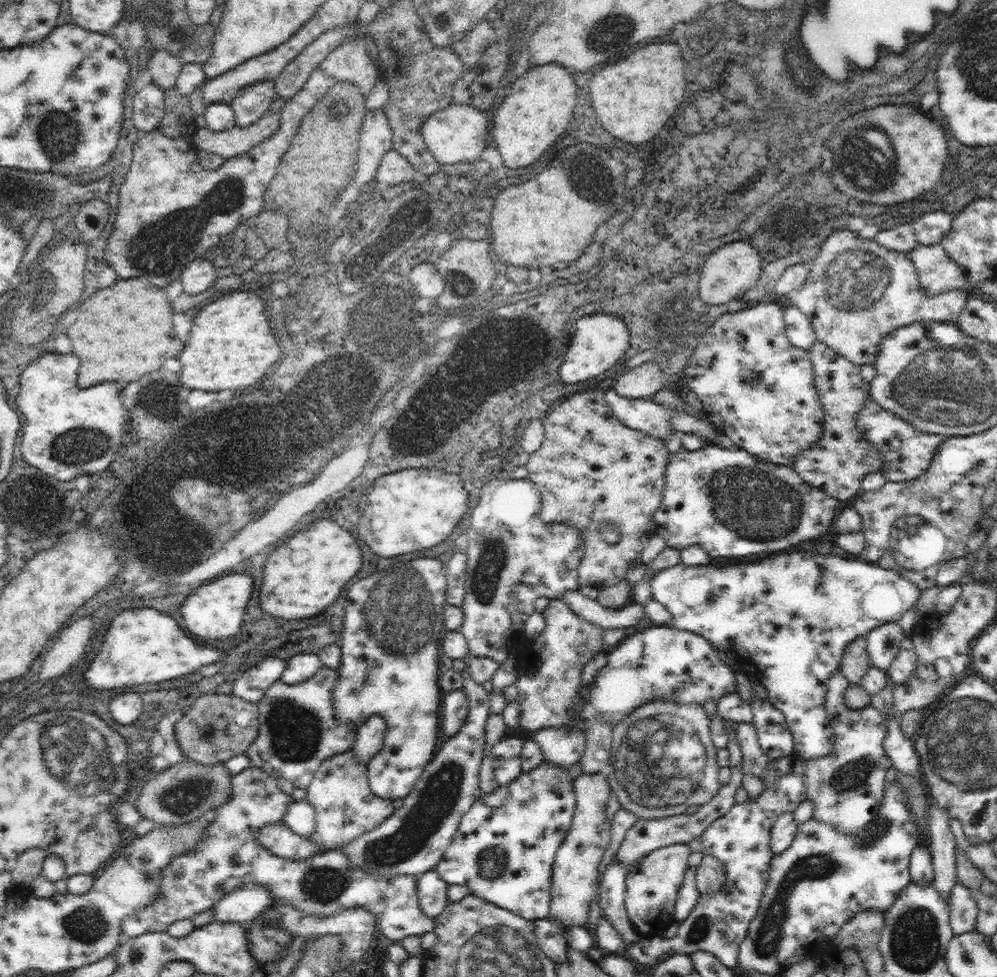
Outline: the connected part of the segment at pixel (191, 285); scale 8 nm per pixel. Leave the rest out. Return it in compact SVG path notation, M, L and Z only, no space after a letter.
M197 258L188 267L186 267L180 275L180 282L183 284L183 289L186 294L202 294L212 287L212 281L218 277L217 268L210 258Z

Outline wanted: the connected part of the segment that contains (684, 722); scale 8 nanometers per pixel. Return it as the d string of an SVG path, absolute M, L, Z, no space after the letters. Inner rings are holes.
M654 699L616 724L611 743L613 762L606 764L599 773L608 780L621 808L636 815L637 819L662 819L686 813L689 806L710 802L721 787L710 720L702 704L676 704L670 699Z

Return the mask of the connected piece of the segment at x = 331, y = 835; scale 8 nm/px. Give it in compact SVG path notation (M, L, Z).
M351 749L346 752L340 752L332 758L324 760L318 771L314 774L312 782L308 785L306 801L311 804L315 810L316 828L308 840L318 846L319 851L328 851L332 849L342 849L346 844L358 840L359 836L370 832L379 824L383 824L396 810L393 800L380 798L372 792L367 780L367 764L360 763Z

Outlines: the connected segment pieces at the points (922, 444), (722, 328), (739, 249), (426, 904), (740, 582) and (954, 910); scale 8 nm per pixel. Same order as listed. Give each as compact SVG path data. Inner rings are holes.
M870 400L859 412L856 430L860 433L860 436L863 436L864 440L881 451L881 459L883 460L881 471L887 481L890 482L919 478L919 475L927 471L936 454L938 445L945 439L944 435L929 435L920 432L909 422L894 415L893 412L881 408L875 400Z
M760 304L724 314L698 342L686 366L686 384L703 404L702 412L736 447L774 464L789 466L795 458L824 432L825 410L814 386L813 364L809 352L789 344L785 331L784 306Z
M746 242L726 244L724 248L718 248L706 260L698 290L700 290L700 296L702 296L701 299L708 304L728 304L736 296L748 292L758 282L760 275L760 256L750 244L746 244Z
M434 868L418 876L417 897L426 916L434 919L448 906L448 885Z
M790 552L790 554L778 554L774 558L766 558L766 560L752 562L752 564L734 564L734 566L718 566L718 568L706 565L686 566L680 562L676 566L653 572L650 588L653 598L663 604L672 614L672 620L668 623L669 626L703 636L715 651L724 652L728 660L734 663L734 670L740 668L743 672L751 673L758 682L764 685L764 688L768 691L768 702L778 708L786 718L786 723L793 736L795 754L804 760L821 758L830 755L834 750L836 735L831 717L826 713L827 684L832 673L835 670L840 670L840 661L848 643L859 636L866 637L872 629L878 628L882 624L898 622L901 616L916 607L922 592L911 580L904 578L896 569L888 570L862 561L855 556L849 559L849 557L838 557L836 554L822 555L816 554L816 552Z
M956 883L947 900L949 906L949 923L954 935L974 931L979 908L972 890L962 883Z

